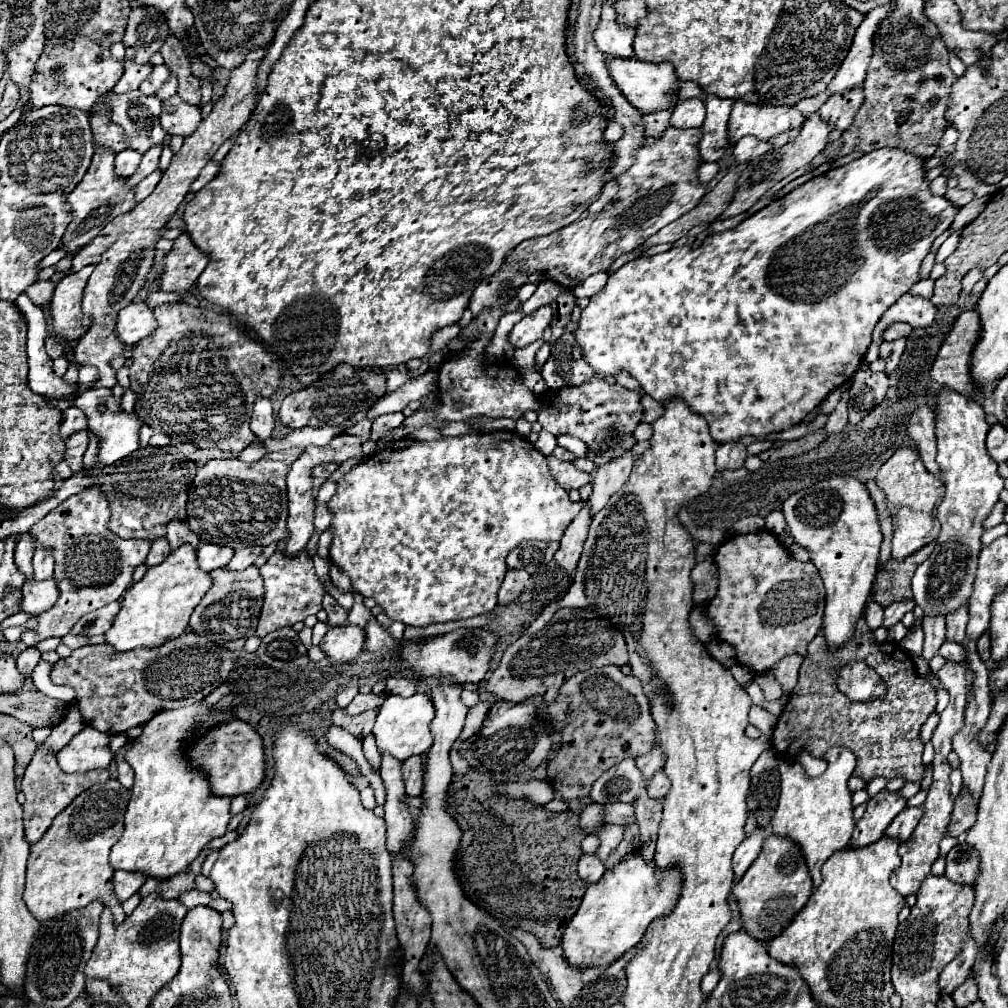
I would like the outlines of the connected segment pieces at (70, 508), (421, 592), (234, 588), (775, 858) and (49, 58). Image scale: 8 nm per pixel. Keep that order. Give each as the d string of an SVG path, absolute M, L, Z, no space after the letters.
M89 487L87 491L83 489L81 493L65 499L29 529L35 547L43 547L43 543L47 543L47 547L51 547L51 555L55 555L53 579L59 587L59 599L47 613L39 615L39 625L35 629L21 635L21 641L27 647L33 647L49 637L67 635L83 615L121 599L131 587L131 577L145 561L151 541L119 539L113 531L109 531L109 519L107 499L99 489Z
M517 431L469 433L469 435L459 435L459 437L441 437L441 441L413 441L411 445L401 447L401 449L379 449L365 461L353 465L349 473L345 473L337 481L337 493L331 497L327 505L333 517L331 527L329 527L333 535L331 549L329 549L331 561L337 567L341 567L343 573L349 575L353 589L361 593L363 597L373 597L389 619L401 621L405 625L415 625L415 627L469 619L469 617L493 611L493 607L497 605L497 591L507 573L505 557L523 541L559 541L567 525L577 517L577 513L583 507L583 503L571 503L567 491L561 489L551 477L545 455L539 453Z
M255 565L247 567L245 571L215 569L209 575L213 579L211 591L207 591L207 595L195 607L189 619L189 627L209 641L219 643L219 647L227 647L229 651L241 651L245 641L255 635L259 611L263 605L263 579L259 575L259 569Z
M769 835L763 843L759 857L753 861L747 873L733 885L731 893L737 899L743 929L751 937L769 943L771 939L781 935L781 931L795 919L795 915L811 897L811 891L813 883L807 873L801 849L789 839Z
M77 39L69 43L47 43L31 83L31 103L33 107L63 105L89 111L95 99L111 91L121 75L123 65L111 59L109 49L99 47L91 39Z

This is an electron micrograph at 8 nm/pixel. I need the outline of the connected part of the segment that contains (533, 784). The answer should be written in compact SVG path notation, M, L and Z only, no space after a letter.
M529 781L529 783L497 783L499 793L515 799L531 799L537 805L545 805L555 797L555 791L549 787L547 781Z

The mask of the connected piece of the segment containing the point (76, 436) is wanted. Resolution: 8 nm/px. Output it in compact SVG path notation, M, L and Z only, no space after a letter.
M77 431L65 439L65 461L71 465L73 473L79 473L79 457L85 455L89 443L89 433L87 431Z

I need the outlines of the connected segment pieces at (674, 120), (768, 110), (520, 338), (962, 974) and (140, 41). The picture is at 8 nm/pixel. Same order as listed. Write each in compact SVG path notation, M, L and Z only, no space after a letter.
M699 97L679 101L679 103L675 103L675 107L671 111L671 125L679 127L679 129L701 127L703 119L705 119L705 105L703 105L703 99L699 99Z
M743 101L733 103L729 117L729 141L737 143L741 137L755 137L759 141L769 141L771 137L801 127L805 117L795 107L765 107L751 105Z
M543 305L539 307L535 313L531 315L525 315L519 323L515 323L513 331L511 331L511 343L515 347L525 347L537 339L541 339L543 331L549 327L551 323L551 317L553 317L553 311L551 311L551 305Z
M967 931L967 935L963 937L963 951L959 951L959 955L939 975L939 987L945 995L951 995L953 989L967 979L967 973L975 963L975 955L977 955L977 947L971 931Z
M133 9L123 35L125 59L133 63L149 63L149 59L161 49L167 35L167 21L157 9Z

